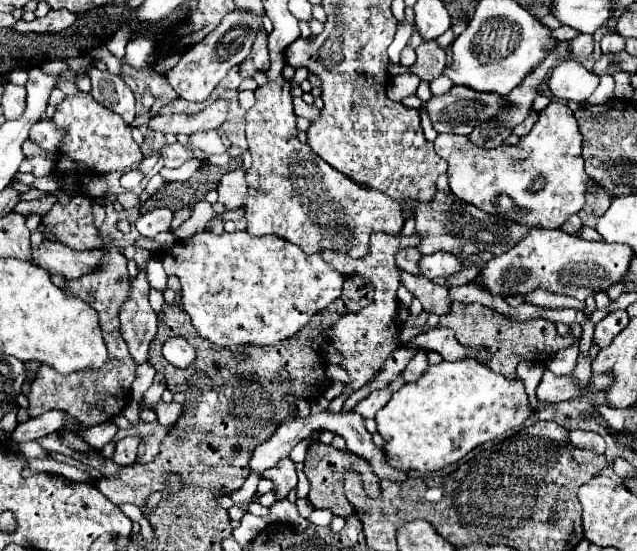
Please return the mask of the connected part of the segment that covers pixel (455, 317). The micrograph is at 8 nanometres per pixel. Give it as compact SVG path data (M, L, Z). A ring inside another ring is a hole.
M453 303L451 313L441 317L439 327L451 327L455 331L457 341L463 347L469 347L469 349L485 347L485 349L489 349L491 357L485 359L483 363L489 365L491 371L497 371L497 373L505 375L507 379L513 377L515 367L521 359L543 365L543 363L546 363L545 361L551 359L553 353L557 353L560 349L567 349L577 341L573 333L567 333L567 335L561 337L557 333L555 325L547 319L537 317L537 319L529 319L529 321L511 321L511 319L503 317L501 313L491 311L489 307L485 307L481 303L467 303L467 305L465 303L463 305Z

